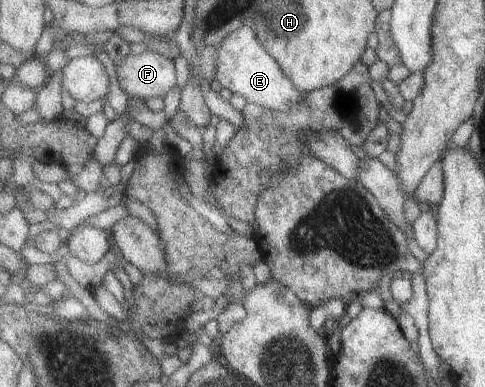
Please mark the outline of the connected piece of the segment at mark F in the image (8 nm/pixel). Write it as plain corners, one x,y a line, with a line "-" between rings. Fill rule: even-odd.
144,49
114,65
119,87
129,97
165,96
176,86
176,65
160,53

